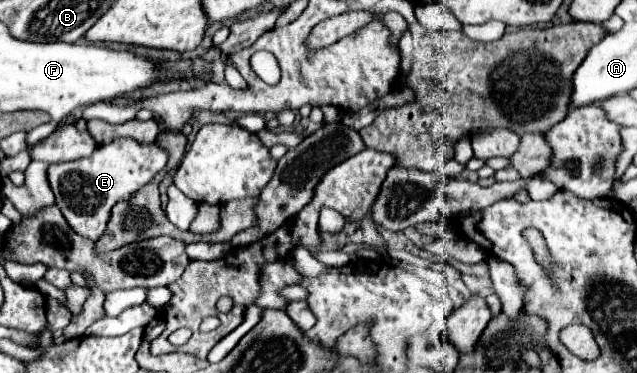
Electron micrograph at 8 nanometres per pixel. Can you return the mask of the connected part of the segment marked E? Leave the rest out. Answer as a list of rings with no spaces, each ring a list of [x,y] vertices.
[[[120,137],[106,145],[100,145],[90,157],[48,165],[46,175],[50,189],[56,195],[56,205],[64,213],[70,227],[76,233],[98,241],[106,231],[112,207],[120,201],[130,201],[130,197],[140,187],[152,181],[152,177],[166,167],[166,163],[168,153],[156,143],[142,145],[136,139]]]

